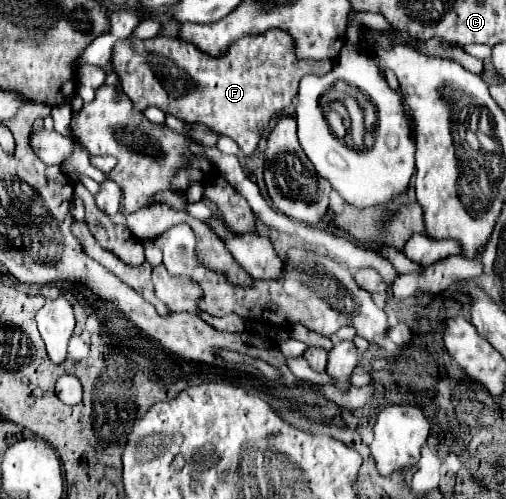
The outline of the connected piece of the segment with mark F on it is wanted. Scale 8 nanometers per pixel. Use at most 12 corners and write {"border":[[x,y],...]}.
{"border":[[280,29],[210,57],[180,37],[116,41],[136,109],[152,105],[254,153],[292,103],[300,61]]}

